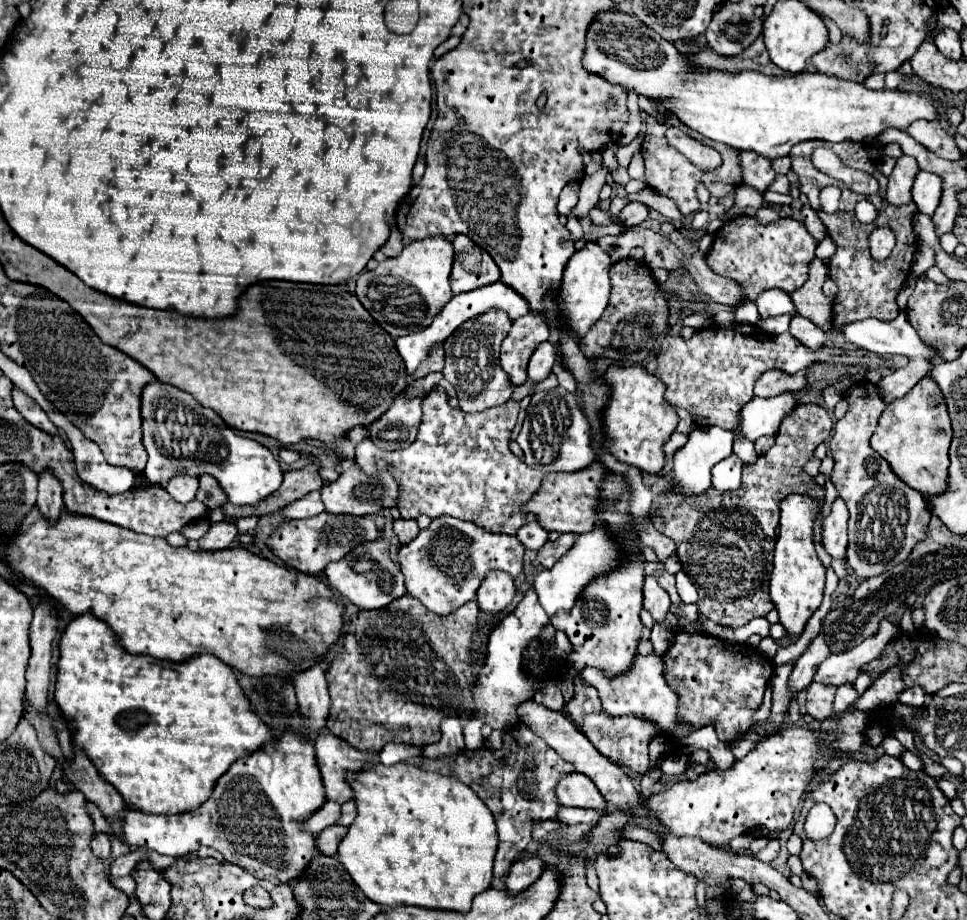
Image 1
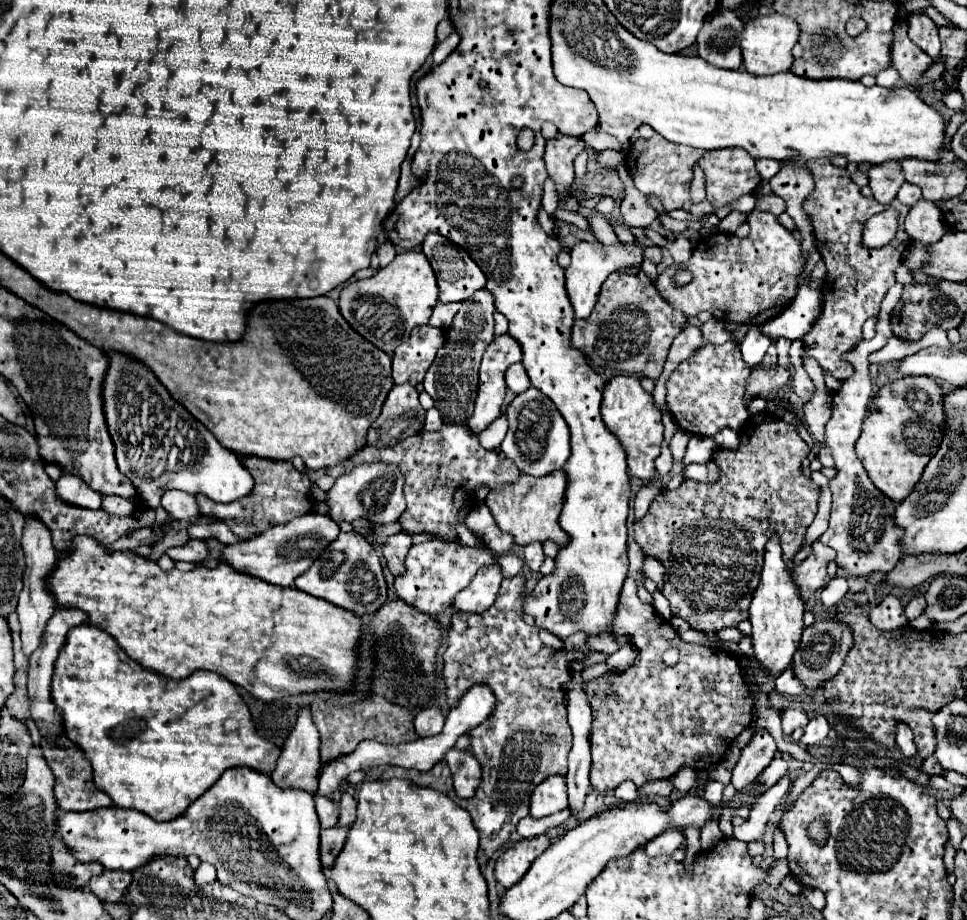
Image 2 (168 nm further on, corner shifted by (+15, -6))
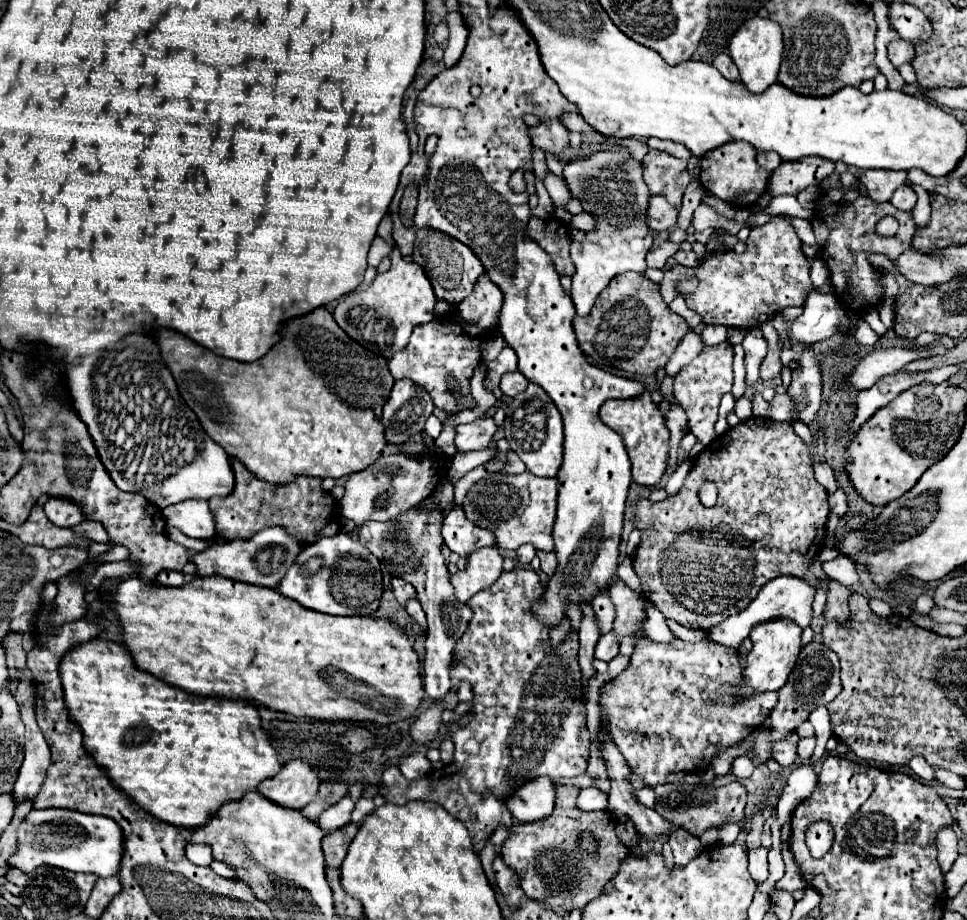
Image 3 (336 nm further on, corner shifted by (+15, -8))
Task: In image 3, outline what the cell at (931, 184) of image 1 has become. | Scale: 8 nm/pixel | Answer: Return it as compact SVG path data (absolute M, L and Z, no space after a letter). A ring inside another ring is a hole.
M904 184L904 186L900 186L900 188L892 194L890 204L892 204L892 206L896 206L898 210L910 212L910 210L914 208L914 204L916 204L916 194L912 192L912 188L910 188L908 184Z

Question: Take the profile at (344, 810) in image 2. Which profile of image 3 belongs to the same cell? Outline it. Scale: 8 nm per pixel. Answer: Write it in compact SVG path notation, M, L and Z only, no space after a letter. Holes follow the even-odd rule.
M360 798L360 800L356 802L354 812L352 812L352 822L362 822L362 820L364 820L366 816L370 816L374 810L376 810L376 806L374 806L372 798Z

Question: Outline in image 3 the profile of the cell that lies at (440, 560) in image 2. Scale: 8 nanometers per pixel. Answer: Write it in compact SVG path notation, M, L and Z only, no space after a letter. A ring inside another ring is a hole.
M412 598L412 600L406 604L406 612L408 612L410 618L412 618L414 622L418 622L418 624L422 626L423 631L427 633L427 621L422 620L422 618L424 618L424 612L422 612L422 606L420 606L418 598Z

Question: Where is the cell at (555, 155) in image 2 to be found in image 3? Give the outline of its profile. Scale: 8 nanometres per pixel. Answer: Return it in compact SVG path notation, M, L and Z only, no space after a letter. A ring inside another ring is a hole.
M542 120L538 126L528 128L532 144L558 154L564 146L568 146L568 130L560 124L560 120Z

